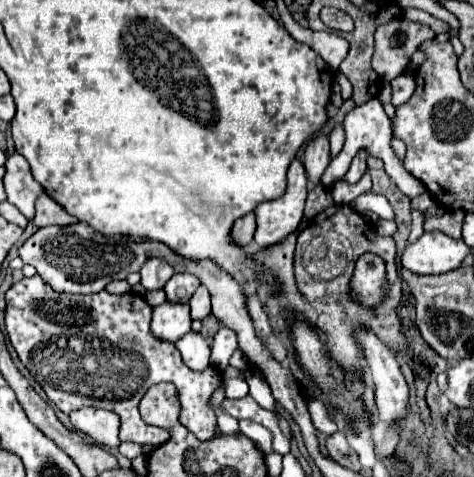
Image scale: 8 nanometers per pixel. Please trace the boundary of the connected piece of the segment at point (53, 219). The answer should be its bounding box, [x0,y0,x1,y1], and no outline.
[34,194,76,228]

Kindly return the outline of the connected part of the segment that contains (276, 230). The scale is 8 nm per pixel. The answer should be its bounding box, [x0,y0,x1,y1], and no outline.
[254,158,308,250]

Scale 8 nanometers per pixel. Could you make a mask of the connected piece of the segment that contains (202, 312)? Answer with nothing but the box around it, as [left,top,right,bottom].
[190,286,210,320]

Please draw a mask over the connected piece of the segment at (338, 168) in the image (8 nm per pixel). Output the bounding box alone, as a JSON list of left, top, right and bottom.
[322,98,422,188]

